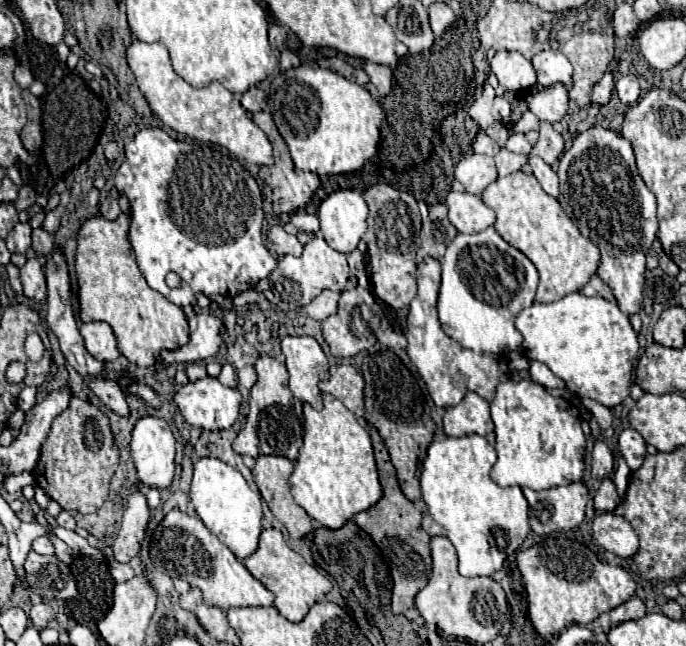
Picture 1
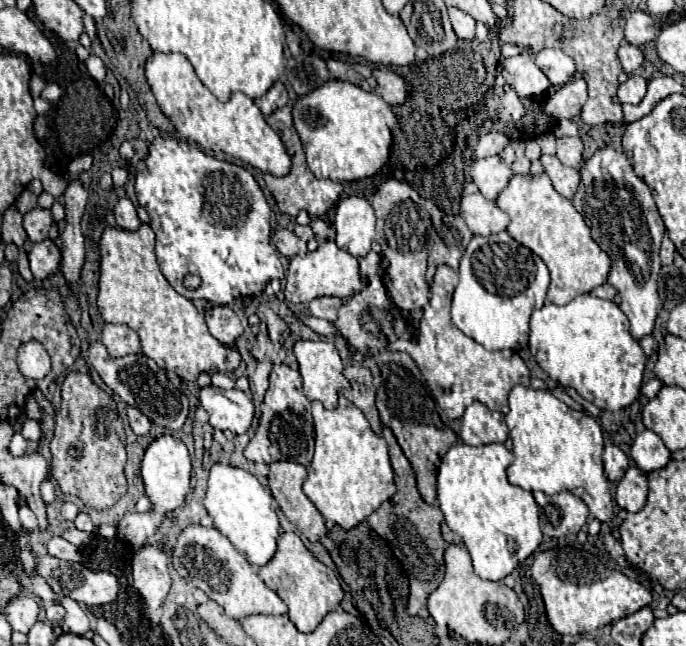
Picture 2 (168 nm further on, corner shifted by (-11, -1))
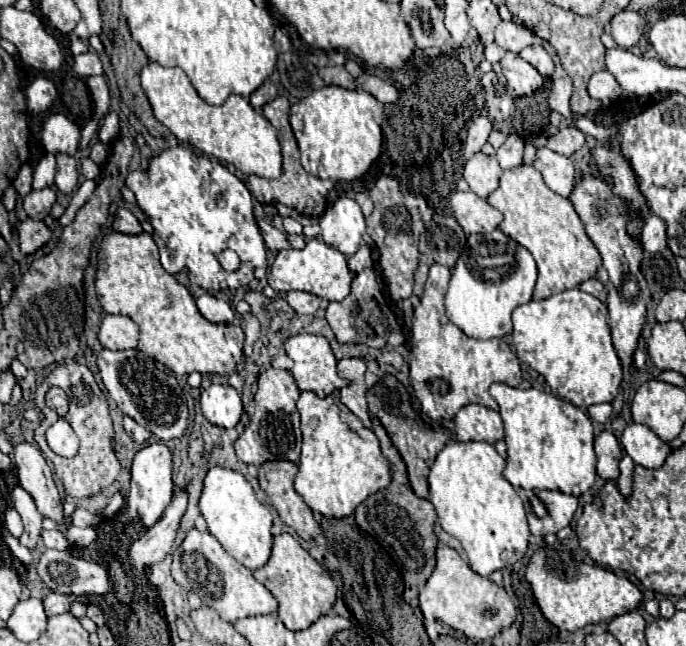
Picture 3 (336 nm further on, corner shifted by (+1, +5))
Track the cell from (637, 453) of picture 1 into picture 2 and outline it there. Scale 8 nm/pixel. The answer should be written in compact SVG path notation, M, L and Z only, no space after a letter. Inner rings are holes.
M648 429L638 433L638 437L632 443L630 455L644 473L656 471L670 461L670 451L662 443L662 439L654 431L648 431Z

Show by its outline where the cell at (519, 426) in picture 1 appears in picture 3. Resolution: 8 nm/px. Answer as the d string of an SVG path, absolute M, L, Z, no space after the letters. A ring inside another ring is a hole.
M496 383L490 395L500 405L508 445L504 477L514 489L558 489L580 497L592 487L596 479L594 435L592 421L584 411L534 387L521 389Z

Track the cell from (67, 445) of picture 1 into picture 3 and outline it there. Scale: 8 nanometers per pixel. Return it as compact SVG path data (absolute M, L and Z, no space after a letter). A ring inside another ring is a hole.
M66 363L56 365L54 371L37 387L34 400L36 406L44 415L44 421L36 429L36 441L42 449L42 453L46 455L46 459L50 459L54 463L56 475L60 477L66 495L70 495L70 497L92 497L92 495L104 491L106 487L110 487L120 473L120 463L114 455L114 429L112 429L112 419L108 415L108 401L106 401L106 395L102 393L102 389L98 387L98 383L94 381L92 371L86 365L80 365L80 363L74 363L74 369L70 369ZM54 386L62 387L66 391L66 395L70 399L70 411L64 415L64 419L72 425L72 429L80 437L80 451L70 459L56 455L48 447L46 437L44 437L46 429L52 423L56 423L56 419L58 419L56 411L52 411L45 401L48 389Z

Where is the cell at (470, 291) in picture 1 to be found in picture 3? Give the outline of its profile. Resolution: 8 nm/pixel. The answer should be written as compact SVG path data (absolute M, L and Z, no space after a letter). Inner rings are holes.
M500 229L486 235L470 235L446 293L446 315L468 337L492 339L512 333L512 311L532 299L536 261L528 249L512 241Z

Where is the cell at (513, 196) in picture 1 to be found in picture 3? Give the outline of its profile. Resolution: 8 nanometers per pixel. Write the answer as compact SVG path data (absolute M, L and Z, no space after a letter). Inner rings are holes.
M520 165L504 171L500 187L488 197L488 203L504 215L500 231L526 247L538 265L534 299L546 299L566 289L574 289L582 281L594 277L600 267L600 255L588 239L578 213L574 211L570 199L546 187L542 175L534 167Z

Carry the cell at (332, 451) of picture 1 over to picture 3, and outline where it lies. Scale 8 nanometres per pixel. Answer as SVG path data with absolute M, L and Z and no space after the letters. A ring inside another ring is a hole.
M302 391L298 399L298 413L304 439L294 489L312 511L336 519L352 515L366 497L390 483L390 463L380 451L378 437L372 429L366 429L346 405L340 403L338 393L330 393L320 399L312 391Z

